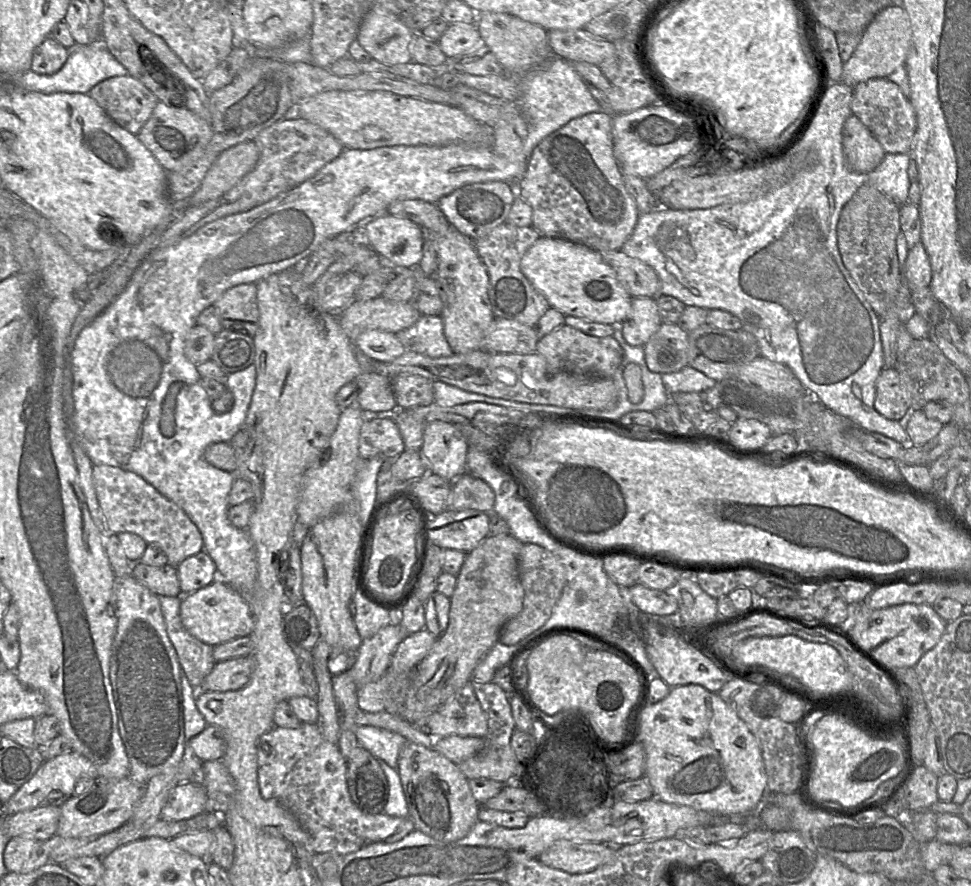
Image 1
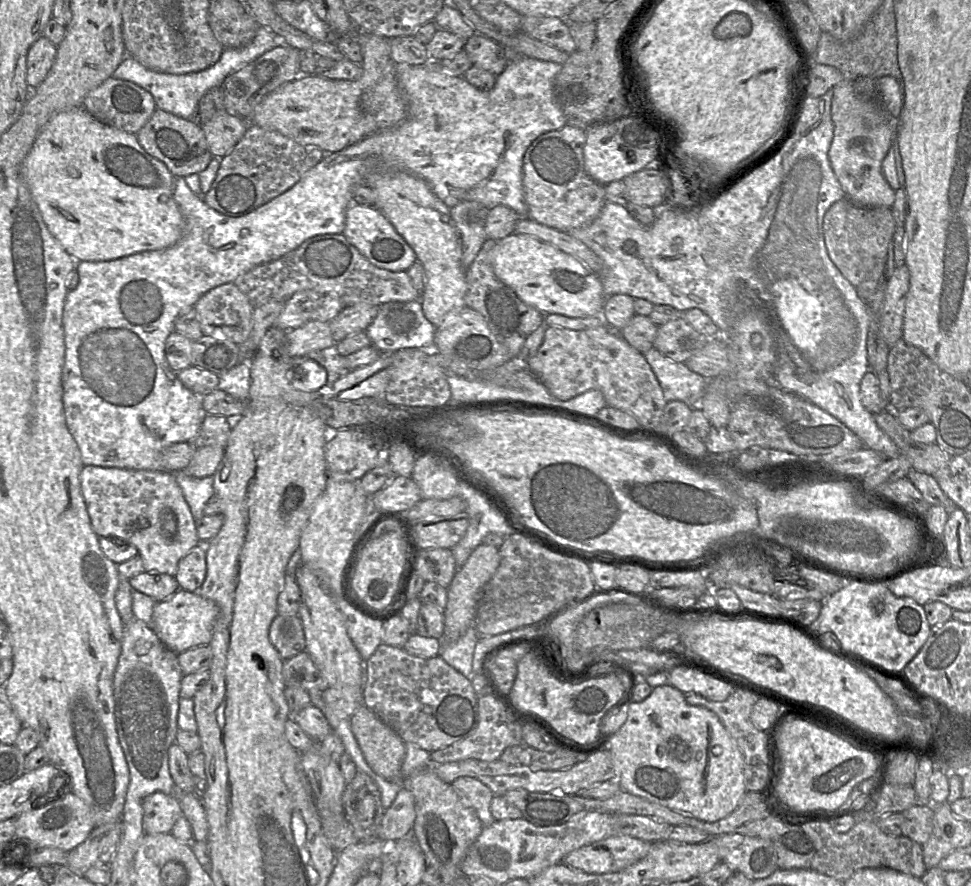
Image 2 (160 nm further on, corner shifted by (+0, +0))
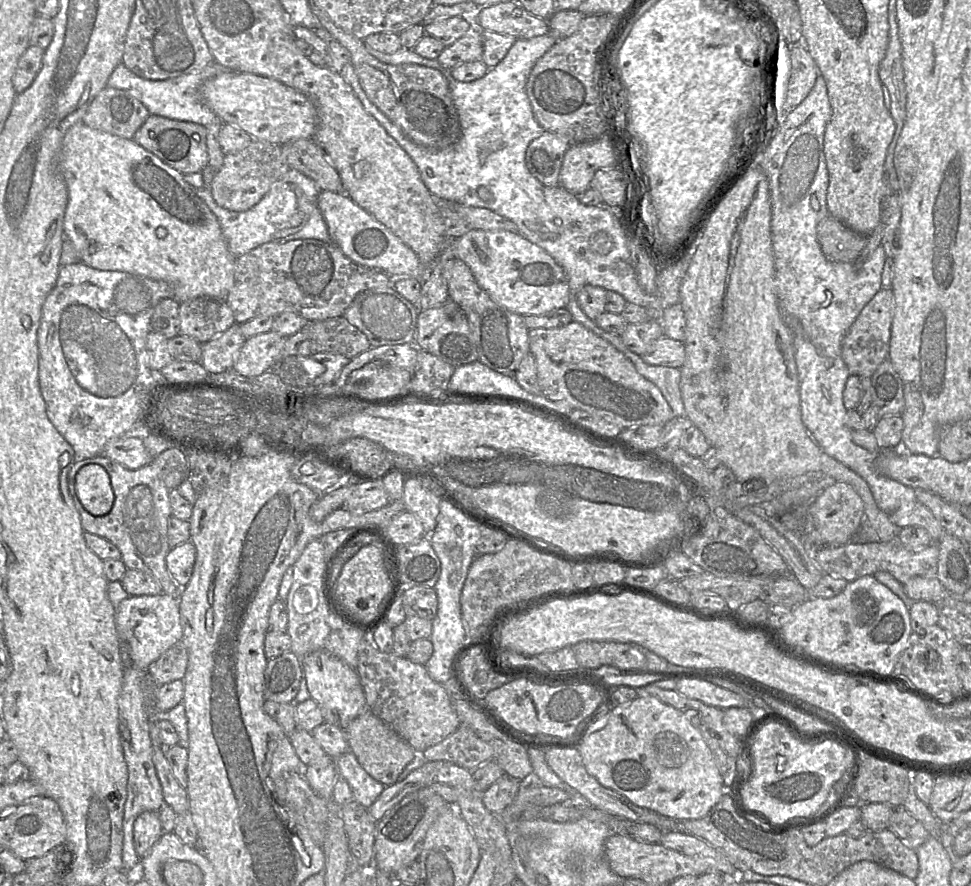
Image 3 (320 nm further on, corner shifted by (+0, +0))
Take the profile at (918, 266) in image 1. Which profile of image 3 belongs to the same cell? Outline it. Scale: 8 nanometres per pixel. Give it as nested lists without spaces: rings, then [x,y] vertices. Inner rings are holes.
[[[881,288],[862,309],[842,341],[842,359],[851,375],[870,378],[874,371],[888,359],[891,327],[895,312],[894,294],[891,288]]]

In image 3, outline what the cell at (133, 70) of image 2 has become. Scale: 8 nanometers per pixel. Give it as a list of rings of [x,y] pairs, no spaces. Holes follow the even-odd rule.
[[[213,61],[204,69],[191,74],[166,80],[148,80],[134,74],[121,62],[110,75],[106,86],[127,91],[139,100],[151,115],[191,122],[205,127],[212,123],[220,123],[221,120],[198,99],[198,90],[207,79],[215,77],[222,71],[229,70],[224,70]]]

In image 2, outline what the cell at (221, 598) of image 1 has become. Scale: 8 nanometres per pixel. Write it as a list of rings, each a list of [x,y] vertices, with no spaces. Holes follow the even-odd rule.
[[[179,589],[171,597],[155,604],[149,625],[160,641],[178,654],[210,643],[218,613],[219,608],[212,600],[200,596],[197,592]]]

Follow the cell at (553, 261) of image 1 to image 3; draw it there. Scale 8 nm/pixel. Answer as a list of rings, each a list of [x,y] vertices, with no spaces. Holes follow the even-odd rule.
[[[472,229],[453,239],[452,249],[455,258],[470,268],[477,284],[505,309],[528,316],[566,308],[570,289],[564,269],[546,251],[519,233]]]

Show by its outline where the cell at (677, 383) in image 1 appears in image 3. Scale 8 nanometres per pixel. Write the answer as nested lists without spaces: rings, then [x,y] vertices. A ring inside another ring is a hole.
[[[616,346],[614,347],[620,352],[622,352],[633,363],[635,369],[637,370],[639,374],[641,374],[643,377],[645,377],[646,379],[654,383],[660,389],[664,398],[666,399],[669,406],[671,407],[671,410],[675,414],[675,416],[678,416],[678,417],[686,416],[686,411],[685,411],[685,407],[684,407],[684,403],[683,403],[683,399],[681,395],[681,390],[680,390],[681,370],[679,368],[650,365],[643,361],[641,355],[633,353],[630,350],[626,350],[625,352],[623,352],[622,350],[618,349]]]

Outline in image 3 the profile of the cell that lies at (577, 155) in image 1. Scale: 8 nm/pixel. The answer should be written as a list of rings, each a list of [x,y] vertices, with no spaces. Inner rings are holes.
[[[544,131],[527,147],[525,163],[529,172],[543,185],[559,186],[559,173],[570,145],[554,133]]]

